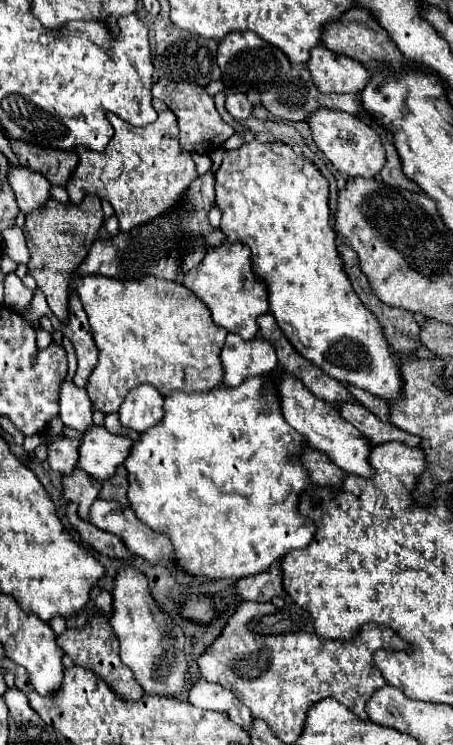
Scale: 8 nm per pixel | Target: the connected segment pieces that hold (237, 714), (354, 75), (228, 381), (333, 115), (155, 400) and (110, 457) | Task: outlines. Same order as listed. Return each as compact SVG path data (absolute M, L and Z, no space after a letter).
M201 677L187 691L187 699L189 699L189 703L193 703L197 707L229 715L231 721L235 721L243 729L251 727L251 711L247 711L247 707L243 707L243 703L237 699L237 695L233 691L227 691L219 683L211 683Z
M323 43L311 49L307 69L315 87L323 93L359 93L371 77L361 63L347 55L335 55Z
M229 333L221 351L221 363L223 363L223 387L237 387L241 385L245 379L249 377L257 377L257 375L267 375L277 367L277 357L275 357L275 349L263 341L263 339L251 339L251 341L243 341L239 335Z
M317 109L309 117L309 127L315 145L325 153L325 157L333 163L333 167L339 173L345 173L349 177L361 175L367 179L373 179L377 173L381 173L385 165L385 151L379 141L379 135L355 115L347 115L345 111L333 109Z
M151 385L135 387L119 407L123 427L143 433L163 419L163 397Z
M91 425L79 445L79 469L95 479L107 479L123 463L133 441L127 435L113 435L101 425Z

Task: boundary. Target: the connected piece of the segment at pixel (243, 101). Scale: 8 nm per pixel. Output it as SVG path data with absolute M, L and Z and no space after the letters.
M231 93L231 95L227 95L225 107L233 115L233 119L247 119L253 113L253 105L249 103L245 93Z

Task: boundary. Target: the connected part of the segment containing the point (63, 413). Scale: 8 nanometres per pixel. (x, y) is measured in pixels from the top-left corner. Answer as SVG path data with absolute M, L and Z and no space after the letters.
M63 379L61 391L59 391L59 417L61 421L77 431L85 431L91 421L93 405L83 387L77 387L75 383L69 383Z

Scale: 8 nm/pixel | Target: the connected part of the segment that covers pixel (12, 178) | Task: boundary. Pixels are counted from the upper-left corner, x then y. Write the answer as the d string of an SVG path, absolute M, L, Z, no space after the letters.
M9 163L7 179L15 191L17 205L25 215L41 207L51 197L49 195L51 183L43 175L39 175L39 171L31 171L29 167L23 167L21 163L19 165Z

